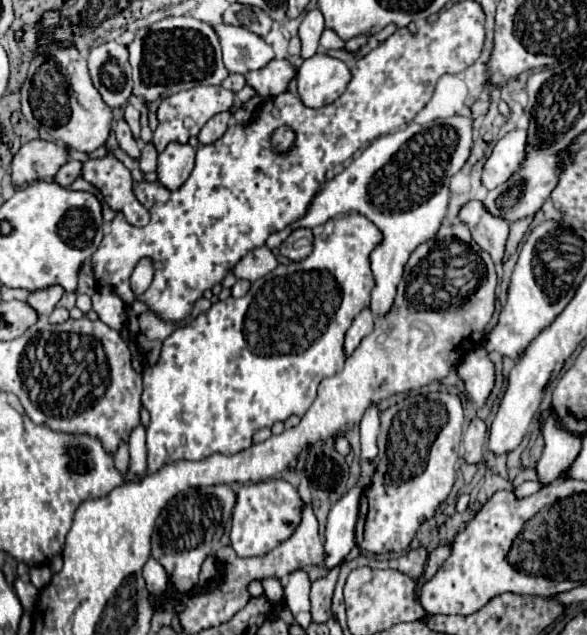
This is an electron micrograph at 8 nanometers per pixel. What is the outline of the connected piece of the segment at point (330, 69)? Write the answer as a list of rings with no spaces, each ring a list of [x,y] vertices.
[[[317,52],[297,72],[297,96],[307,108],[323,108],[345,92],[349,80],[345,62]]]

